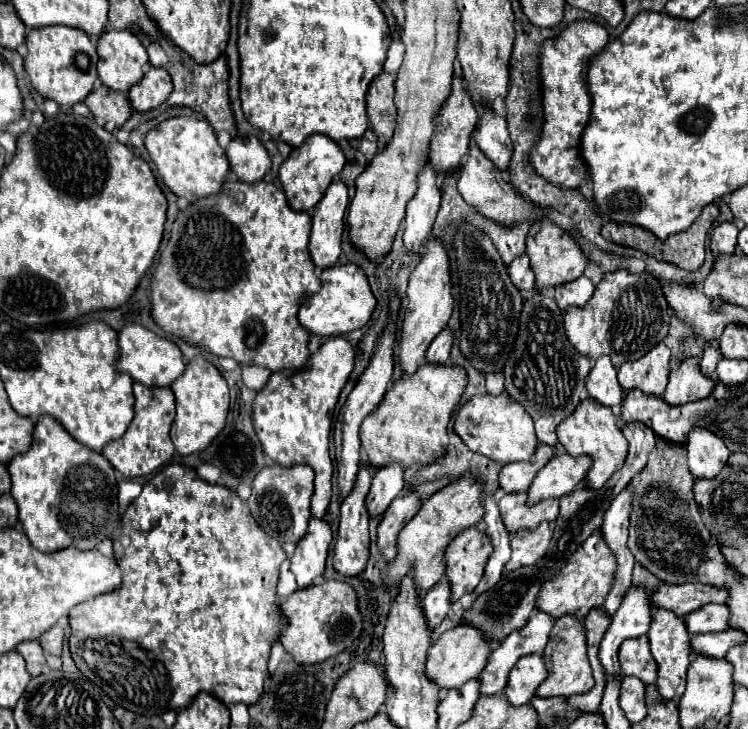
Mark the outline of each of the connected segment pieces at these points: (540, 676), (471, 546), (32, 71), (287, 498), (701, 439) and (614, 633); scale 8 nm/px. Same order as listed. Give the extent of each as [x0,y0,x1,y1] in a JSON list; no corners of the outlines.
[[505,656,547,706],[445,528,493,600],[23,26,97,106],[247,464,313,544],[685,428,731,478],[599,586,651,678]]

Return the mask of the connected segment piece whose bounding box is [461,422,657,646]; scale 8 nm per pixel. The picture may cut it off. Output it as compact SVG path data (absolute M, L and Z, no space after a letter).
M633 422L633 424L625 424L621 428L621 432L623 432L623 436L629 442L629 454L627 454L625 464L599 490L589 490L589 488L585 488L585 486L579 484L569 496L563 496L559 500L561 512L559 512L559 516L555 520L557 526L553 530L553 540L549 544L549 552L545 554L545 558L539 560L533 566L525 566L525 568L515 570L515 572L505 572L505 576L501 576L501 580L489 592L483 592L483 596L477 596L475 602L473 602L473 606L469 610L465 610L461 622L463 624L473 624L473 628L477 628L485 636L485 640L489 640L493 646L497 646L511 632L515 632L515 630L519 630L521 626L527 624L531 612L535 610L535 598L537 598L537 592L539 592L541 584L547 582L547 580L551 580L563 568L563 564L567 562L567 556L571 556L581 542L585 542L595 530L599 530L603 514L609 508L611 500L647 464L647 456L653 450L653 446L657 444L657 436L653 434L653 430L647 428L645 424Z

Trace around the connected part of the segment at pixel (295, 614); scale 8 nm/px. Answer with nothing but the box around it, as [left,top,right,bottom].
[279,580,363,664]

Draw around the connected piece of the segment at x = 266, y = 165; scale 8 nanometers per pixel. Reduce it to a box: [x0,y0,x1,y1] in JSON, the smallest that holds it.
[225,136,271,182]

